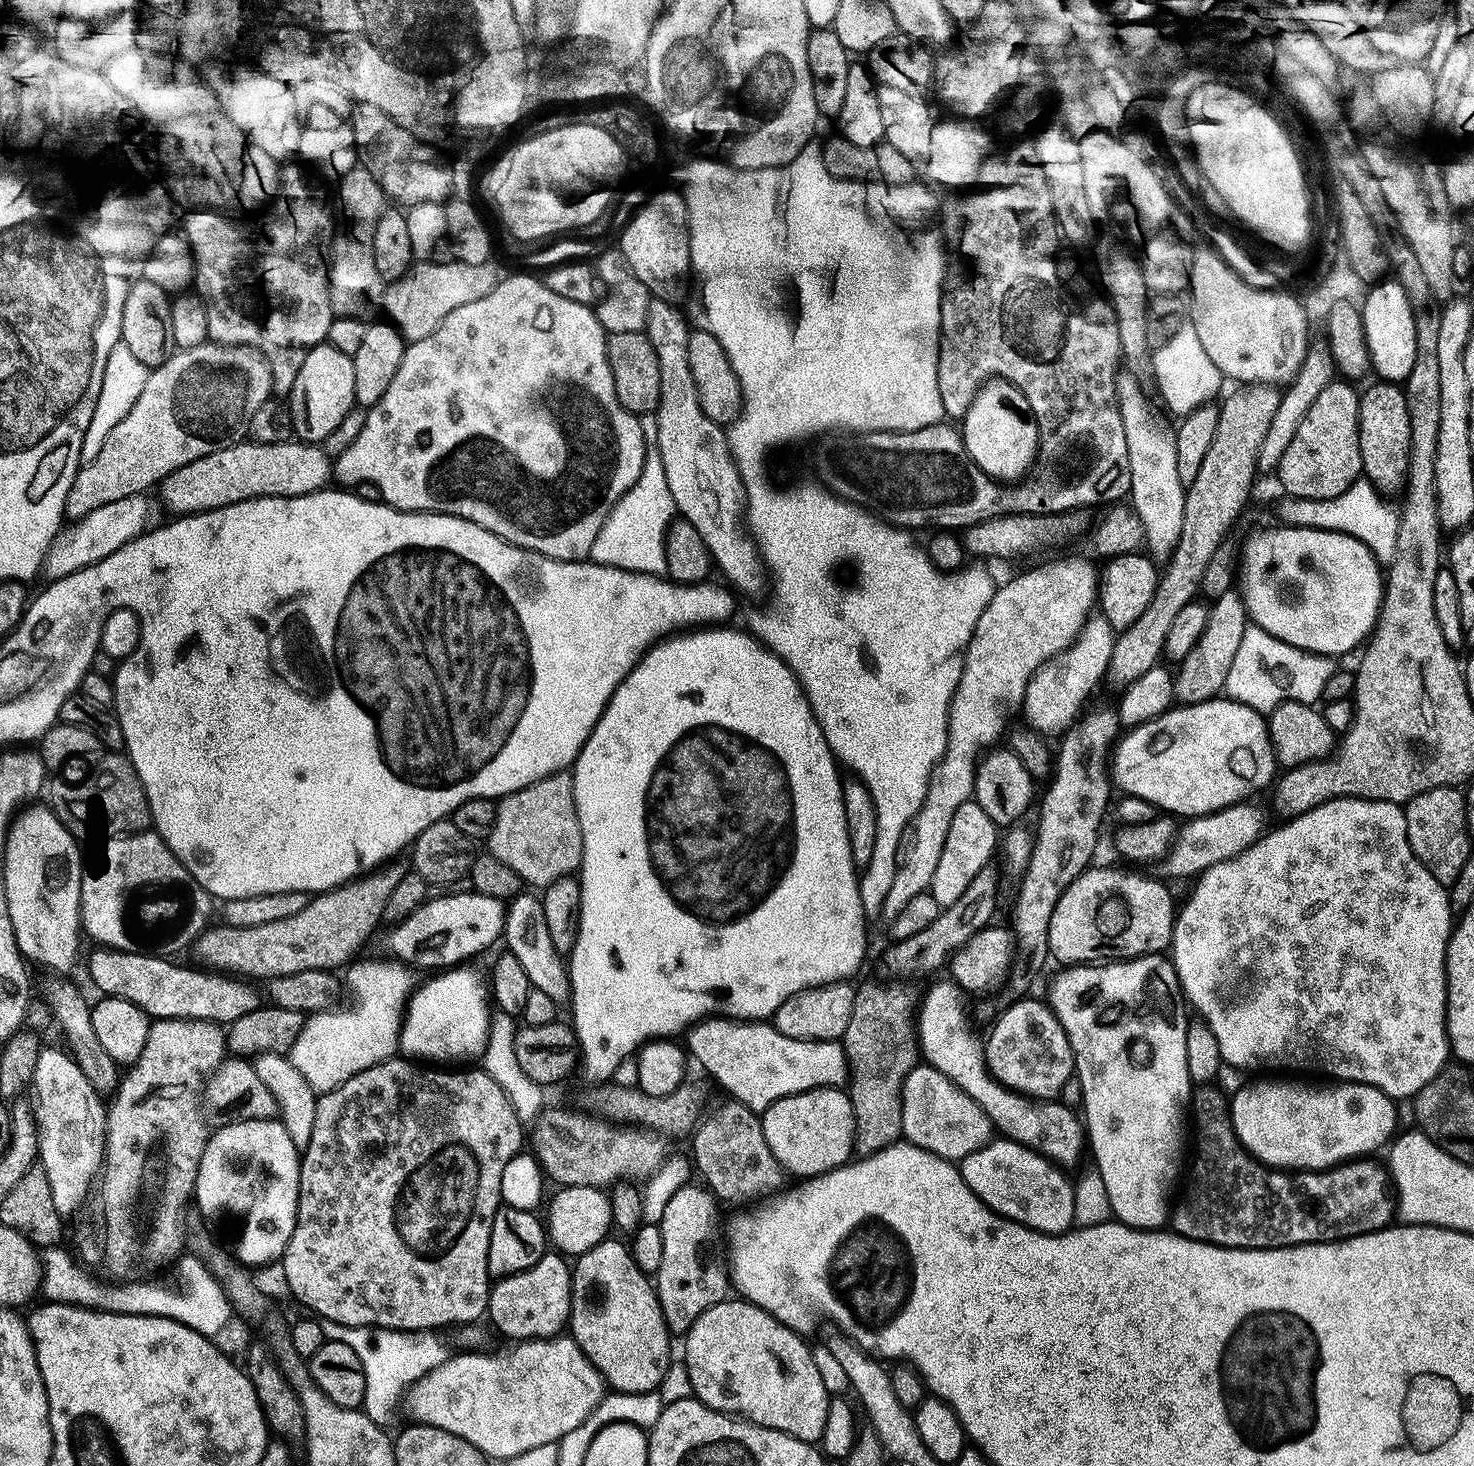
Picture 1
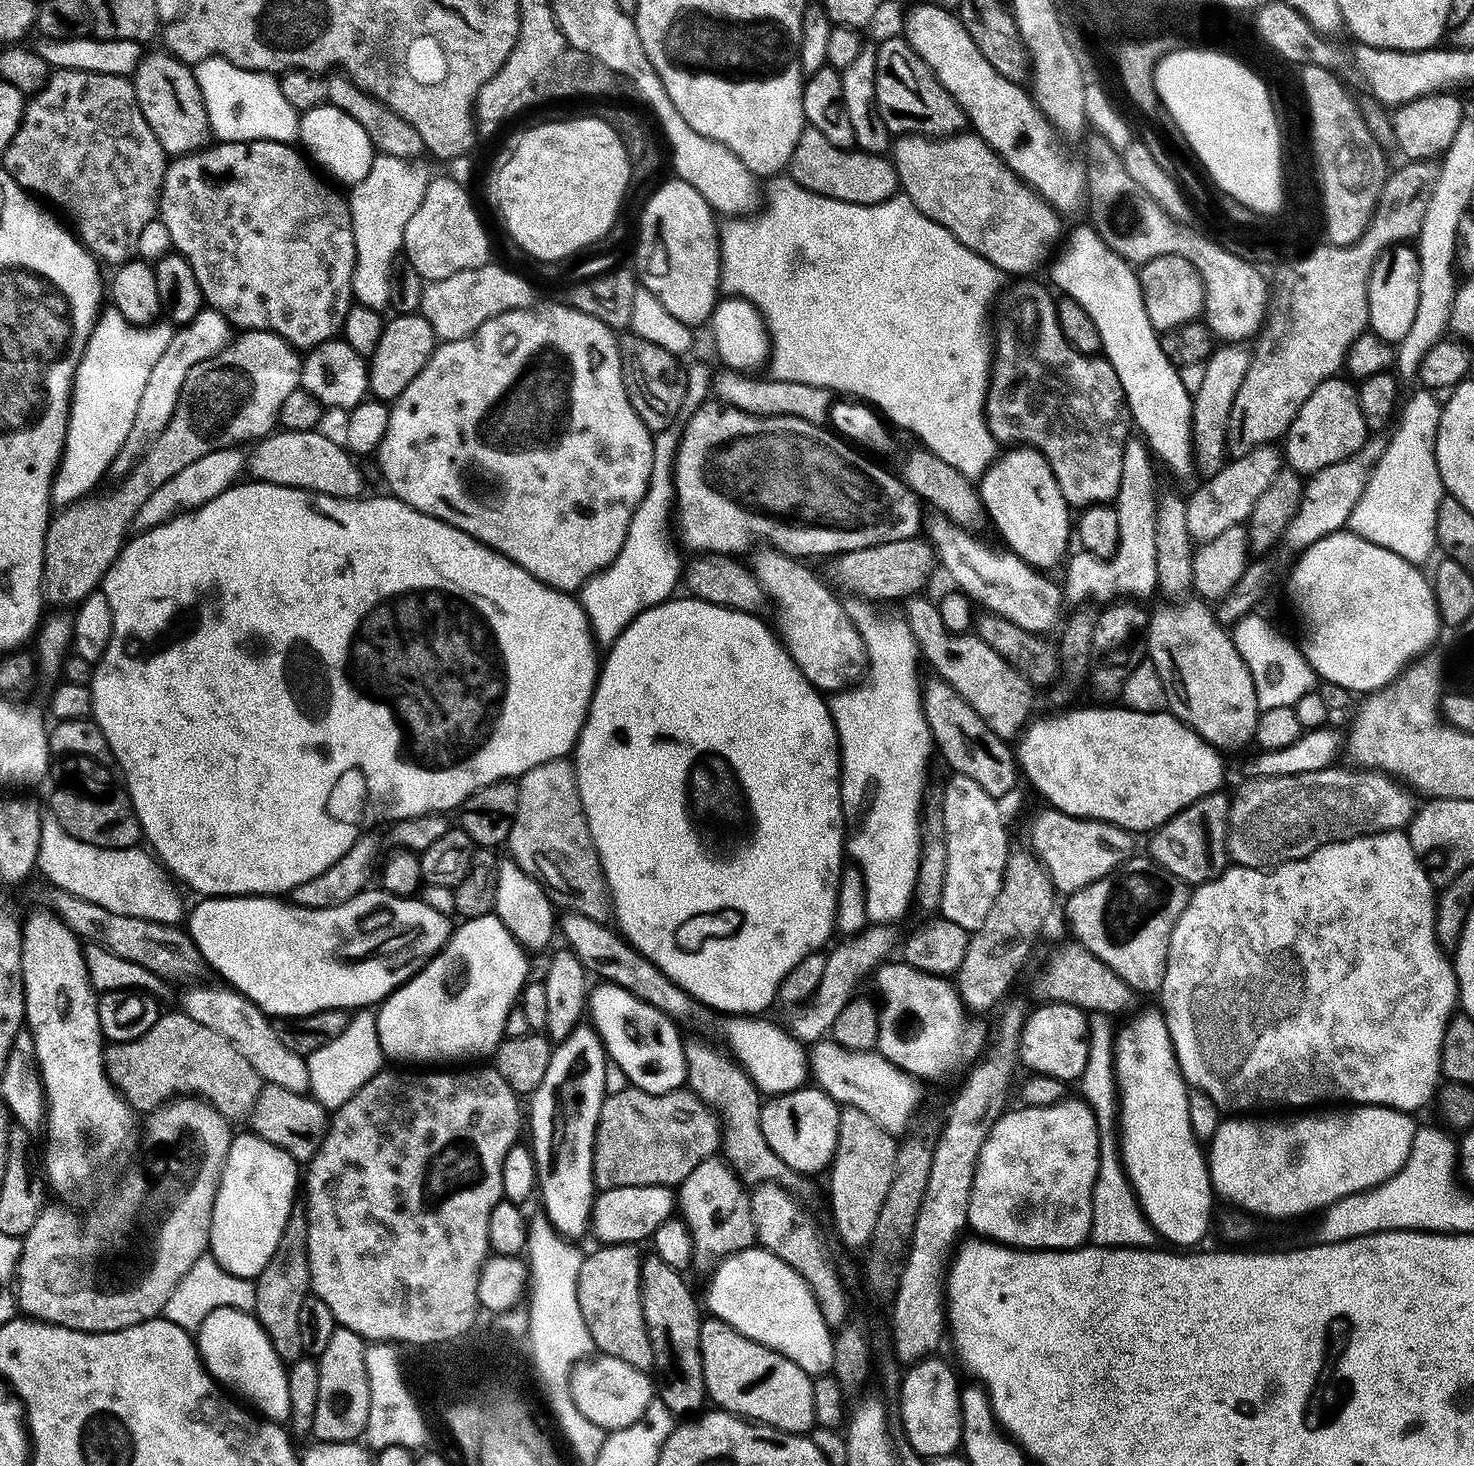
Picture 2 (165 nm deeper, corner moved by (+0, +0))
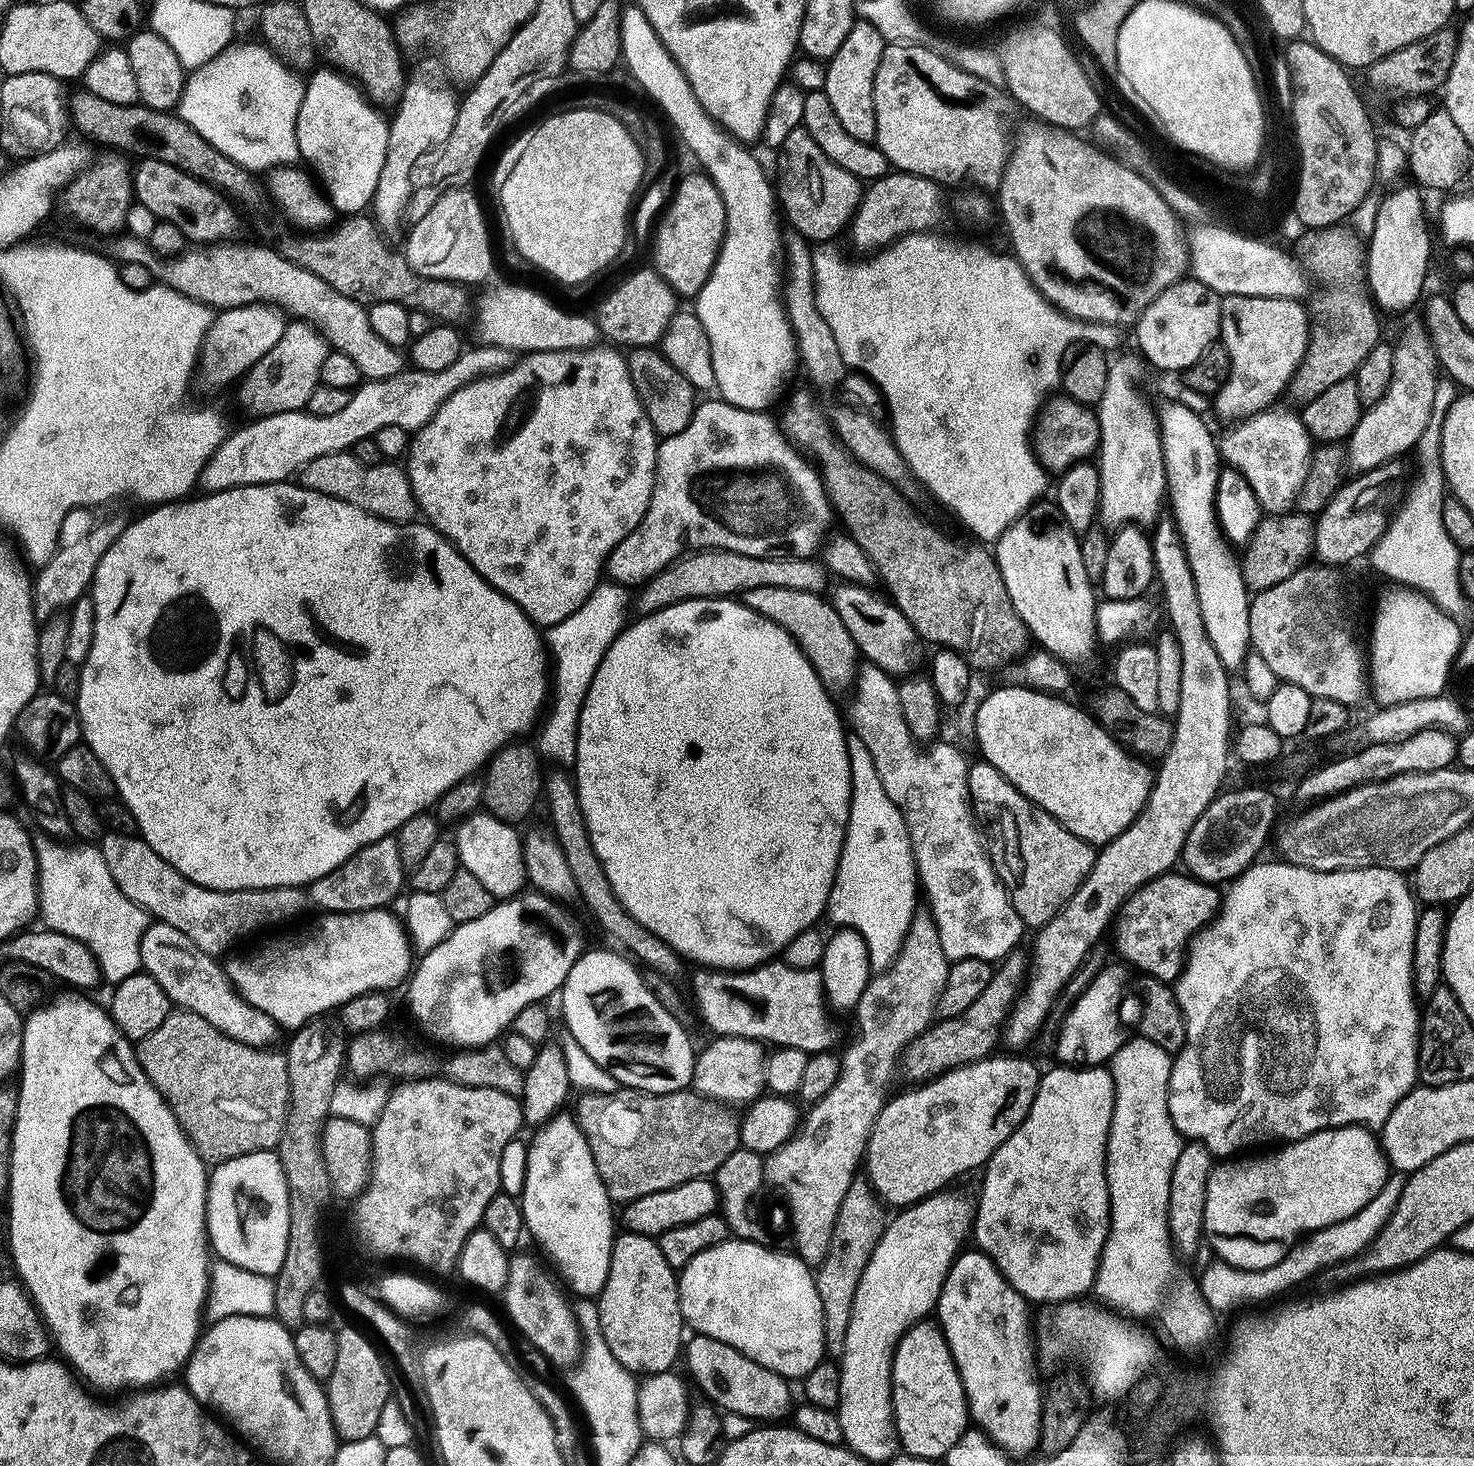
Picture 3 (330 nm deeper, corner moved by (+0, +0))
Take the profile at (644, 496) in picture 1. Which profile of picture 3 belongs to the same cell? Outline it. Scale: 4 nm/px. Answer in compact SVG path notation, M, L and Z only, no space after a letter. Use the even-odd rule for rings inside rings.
M601 582L590 594L590 598L570 618L551 625L546 632L546 648L554 667L550 672L550 703L539 721L540 744L538 752L545 761L548 760L560 770L572 770L576 766L578 754L578 722L590 682L616 637L624 631L626 619L624 611L630 608L629 589L615 582Z

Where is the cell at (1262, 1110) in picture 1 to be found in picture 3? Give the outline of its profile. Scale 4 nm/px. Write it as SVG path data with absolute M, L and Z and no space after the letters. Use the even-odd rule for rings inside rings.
M1347 1124L1345 1128L1323 1128L1321 1132L1303 1136L1300 1140L1281 1143L1277 1148L1280 1148L1277 1152L1268 1152L1265 1156L1248 1156L1245 1160L1236 1158L1231 1162L1217 1163L1213 1167L1208 1179L1208 1185L1206 1186L1204 1236L1206 1237L1207 1247L1209 1244L1216 1251L1213 1252L1215 1259L1225 1260L1230 1266L1241 1268L1242 1270L1250 1270L1251 1272L1254 1270L1266 1270L1266 1266L1274 1266L1274 1262L1282 1259L1288 1252L1288 1249L1305 1234L1316 1232L1319 1228L1325 1228L1334 1222L1342 1222L1346 1218L1358 1214L1358 1210L1362 1210L1362 1206L1366 1206L1366 1202L1370 1202L1380 1193L1382 1186L1387 1182L1390 1175L1390 1165L1384 1158L1384 1153L1378 1143L1377 1137L1364 1126Z

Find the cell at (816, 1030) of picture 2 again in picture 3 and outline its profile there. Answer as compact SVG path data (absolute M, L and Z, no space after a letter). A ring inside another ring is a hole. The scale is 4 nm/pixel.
M716 1036L704 1049L695 1053L696 1061L692 1067L691 1087L699 1092L705 1100L714 1100L725 1106L747 1105L765 1091L766 1048L761 1041L737 1036Z

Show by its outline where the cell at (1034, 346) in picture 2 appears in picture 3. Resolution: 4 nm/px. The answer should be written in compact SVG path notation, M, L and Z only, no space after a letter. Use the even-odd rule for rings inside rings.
M1056 395L1041 407L1034 421L1034 431L1030 436L1036 459L1052 474L1065 472L1070 466L1087 461L1091 457L1088 455L1091 452L1093 455L1100 447L1100 423L1096 412L1089 405L1079 404L1069 396Z

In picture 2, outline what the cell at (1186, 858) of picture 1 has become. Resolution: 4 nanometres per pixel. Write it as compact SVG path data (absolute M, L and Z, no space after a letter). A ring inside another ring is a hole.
M1331 766L1292 776L1257 775L1249 784L1242 785L1228 805L1229 857L1242 868L1271 870L1277 864L1305 860L1314 850L1339 840L1370 836L1374 832L1399 832L1407 829L1418 811L1417 801L1412 801L1413 793L1403 783L1385 773L1348 768Z

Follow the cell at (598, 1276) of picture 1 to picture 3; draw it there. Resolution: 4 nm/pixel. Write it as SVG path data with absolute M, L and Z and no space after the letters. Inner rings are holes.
M627 1230L621 1233L613 1239L606 1286L602 1286L596 1300L602 1338L606 1338L610 1354L614 1354L630 1373L645 1378L673 1371L677 1367L676 1359L679 1356L681 1359L686 1333L686 1321L680 1312L677 1269L666 1262L653 1237Z

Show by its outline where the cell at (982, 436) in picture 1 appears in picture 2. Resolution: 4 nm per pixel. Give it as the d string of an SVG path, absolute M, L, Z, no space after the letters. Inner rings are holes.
M1012 446L1001 451L988 465L978 480L978 491L983 511L992 519L994 527L1000 531L1002 539L1008 543L1007 551L1020 560L1025 560L1037 570L1052 568L1064 556L1068 548L1068 512L1070 506L1062 498L1062 490L1041 452L1027 446Z

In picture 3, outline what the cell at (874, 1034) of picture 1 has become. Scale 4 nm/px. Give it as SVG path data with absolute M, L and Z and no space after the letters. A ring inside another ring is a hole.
M867 1179L853 1180L850 1190L846 1190L846 1198L842 1198L842 1206L834 1222L830 1250L815 1269L818 1298L822 1298L824 1346L829 1357L840 1357L844 1349L846 1326L850 1323L850 1306L854 1306L854 1290L858 1290L858 1278L862 1278L862 1270L866 1270L866 1262L870 1262L870 1254L884 1233L884 1210L885 1205Z

